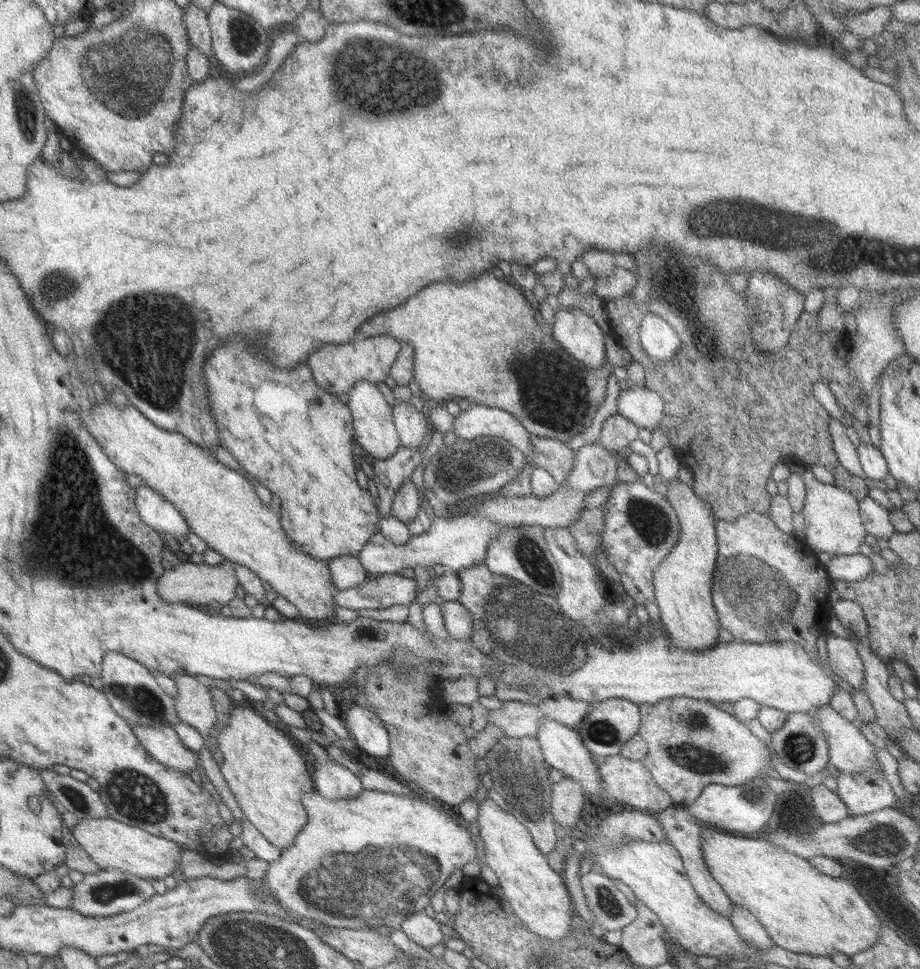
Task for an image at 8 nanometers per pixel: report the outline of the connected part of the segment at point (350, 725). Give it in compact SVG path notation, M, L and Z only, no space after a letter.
M353 704L343 722L357 750L377 758L388 756L388 733L375 713Z

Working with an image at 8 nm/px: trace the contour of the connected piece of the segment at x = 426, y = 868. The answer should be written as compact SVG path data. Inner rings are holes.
M314 790L300 794L300 802L306 813L306 822L303 824L300 832L295 835L291 845L281 849L280 855L276 861L268 863L265 875L259 880L260 888L256 895L269 895L275 899L275 903L285 911L285 915L291 919L291 922L299 924L301 919L309 919L320 925L335 929L359 929L374 928L379 924L386 925L387 928L399 929L400 922L403 918L411 914L423 911L428 898L432 896L440 887L447 877L451 875L453 869L461 869L464 864L476 859L475 847L471 842L470 835L472 830L468 829L457 815L450 813L450 817L443 814L433 806L419 800L410 800L403 796L394 796L394 794L385 794L385 792L363 791L352 798L352 800L326 800Z

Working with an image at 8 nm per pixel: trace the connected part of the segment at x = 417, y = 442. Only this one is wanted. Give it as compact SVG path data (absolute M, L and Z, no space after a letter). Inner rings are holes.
M397 399L397 403L392 408L392 423L397 431L398 443L410 449L422 447L431 431L426 416L408 402Z

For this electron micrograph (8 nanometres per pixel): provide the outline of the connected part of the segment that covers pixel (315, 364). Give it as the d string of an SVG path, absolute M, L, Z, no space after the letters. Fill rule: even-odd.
M389 336L357 337L345 344L323 344L307 355L305 364L312 373L312 379L326 394L348 393L355 382L383 382L389 376L389 367L399 355L401 344Z

